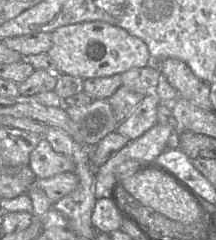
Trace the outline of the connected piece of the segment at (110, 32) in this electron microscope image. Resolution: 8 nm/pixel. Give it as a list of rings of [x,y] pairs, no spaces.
[[[107,22],[67,25],[54,30],[50,35],[52,47],[47,55],[61,74],[83,79],[108,77],[151,64],[149,49],[143,40]]]

